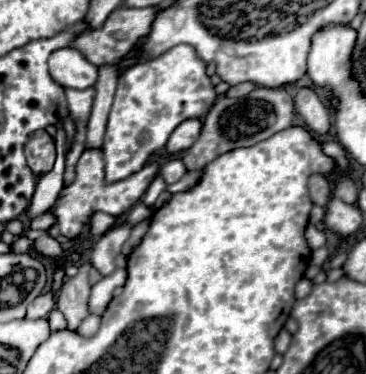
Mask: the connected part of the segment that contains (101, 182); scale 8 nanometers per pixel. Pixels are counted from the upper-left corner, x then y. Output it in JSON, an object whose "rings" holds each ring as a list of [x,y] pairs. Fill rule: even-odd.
{"rings":[[[84,149],[84,153],[80,155],[78,163],[76,163],[76,177],[70,185],[66,185],[58,199],[54,201],[54,205],[50,207],[52,215],[56,217],[56,223],[48,229],[50,237],[68,237],[68,239],[76,239],[82,233],[86,233],[90,217],[96,211],[104,211],[108,215],[114,217],[122,217],[126,211],[130,211],[146,193],[148,185],[152,183],[152,179],[158,175],[158,165],[156,163],[146,163],[140,171],[136,171],[134,175],[128,175],[126,179],[118,181],[118,183],[106,183],[106,173],[104,173],[104,159],[102,159],[102,149]]]}

